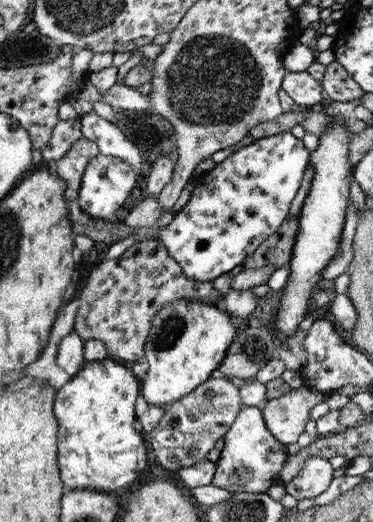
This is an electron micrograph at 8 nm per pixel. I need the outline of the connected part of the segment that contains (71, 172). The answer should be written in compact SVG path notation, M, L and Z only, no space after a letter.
M86 137L76 140L70 150L52 164L54 172L66 181L66 197L70 202L78 198L87 166L99 155L99 145Z

